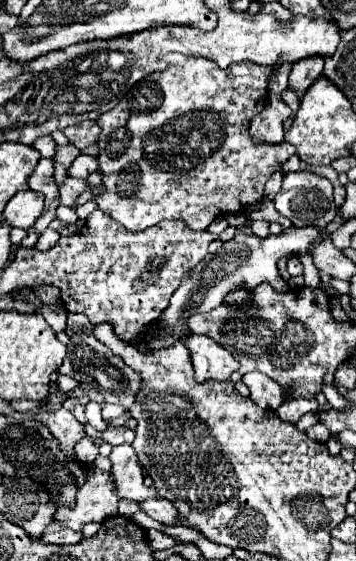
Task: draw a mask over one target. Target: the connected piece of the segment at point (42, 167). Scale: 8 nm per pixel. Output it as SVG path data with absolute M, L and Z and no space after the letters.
M49 157L49 159L41 159L29 177L29 187L45 195L45 209L43 209L43 215L33 225L35 231L45 231L49 223L55 219L55 209L59 207L59 201L57 201L59 189L53 181L53 171L55 171L55 161Z

